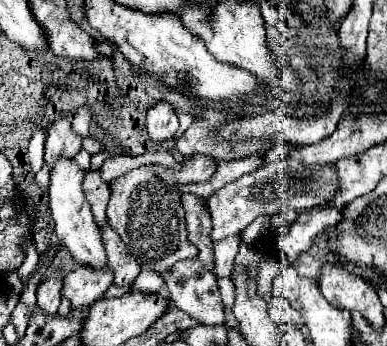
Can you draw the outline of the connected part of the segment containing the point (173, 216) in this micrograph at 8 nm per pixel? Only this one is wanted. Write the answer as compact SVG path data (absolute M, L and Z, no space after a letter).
M141 166L111 184L111 200L107 206L109 226L121 236L129 254L141 268L149 268L161 276L169 274L173 264L185 258L197 258L197 248L187 240L185 210L175 186L163 184L155 174Z

